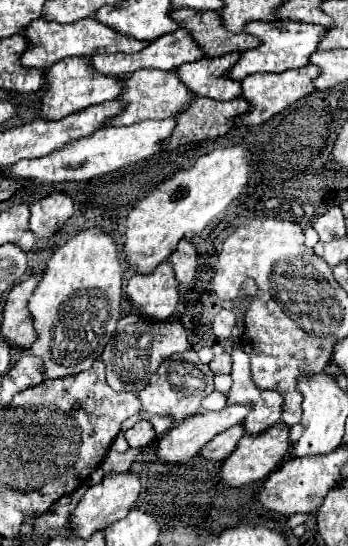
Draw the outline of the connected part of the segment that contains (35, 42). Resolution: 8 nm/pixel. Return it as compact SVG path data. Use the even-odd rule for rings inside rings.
M84 18L74 24L58 24L58 22L46 22L36 20L28 24L28 30L22 32L22 36L28 42L28 50L20 56L20 64L28 68L46 68L52 66L58 60L70 58L70 56L92 56L92 54L114 54L114 52L138 52L148 42L140 42L134 38L126 38L122 34L116 34L112 28L96 22L94 18Z

